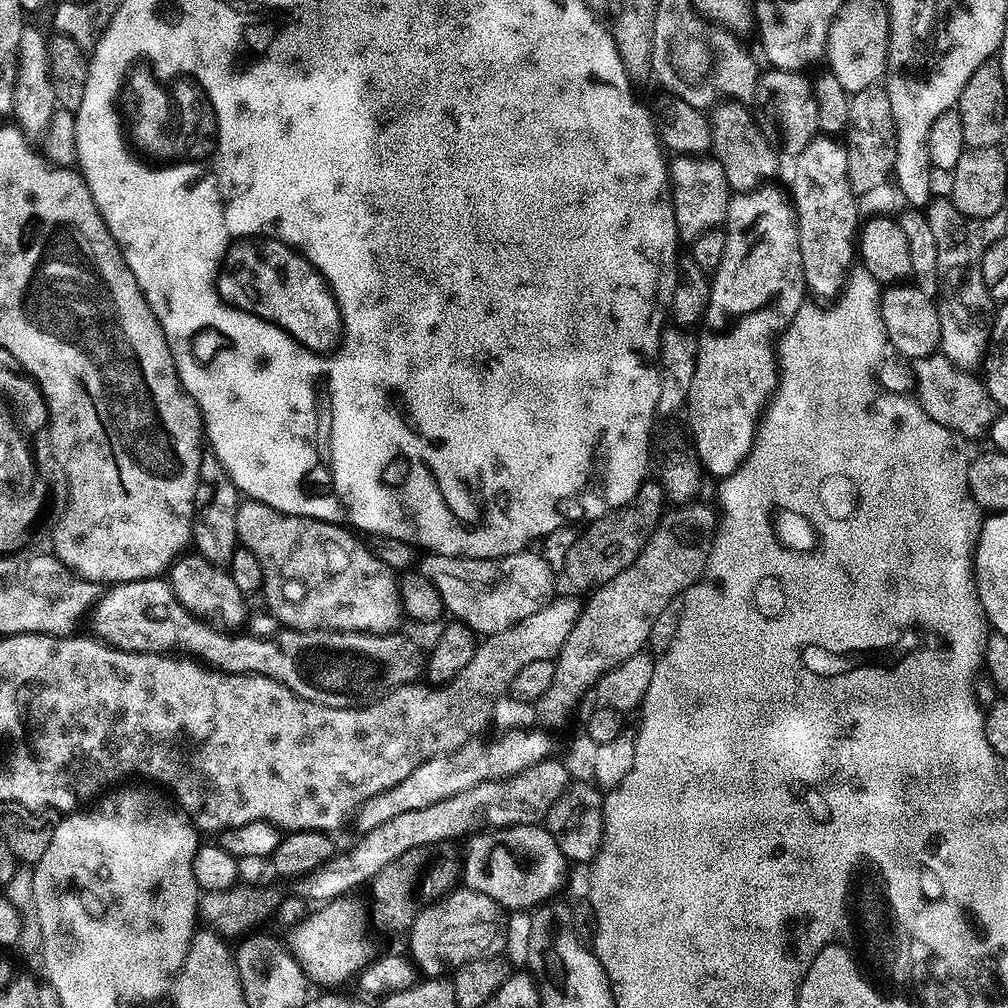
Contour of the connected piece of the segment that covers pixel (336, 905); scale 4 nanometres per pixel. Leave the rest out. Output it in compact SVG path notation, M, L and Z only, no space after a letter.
M340 898L317 907L320 908L317 912L316 909L309 911L304 920L287 933L290 951L313 985L340 984L350 976L355 977L370 959L368 948L356 929L356 912L350 901Z

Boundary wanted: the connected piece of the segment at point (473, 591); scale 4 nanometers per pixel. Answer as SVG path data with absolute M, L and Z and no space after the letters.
M525 550L518 554L499 556L497 560L463 560L460 556L424 554L421 555L420 564L418 560L418 571L434 584L449 617L455 618L459 623L471 629L473 633L493 636L496 632L501 632L522 622L522 618L530 618L530 614L534 614L553 599L552 576L554 576L554 570L545 562L539 551L532 551L536 550Z

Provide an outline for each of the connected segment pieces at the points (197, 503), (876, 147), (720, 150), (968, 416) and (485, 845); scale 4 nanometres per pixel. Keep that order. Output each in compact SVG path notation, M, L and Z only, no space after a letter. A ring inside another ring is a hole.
M208 450L200 457L200 480L196 484L196 497L192 502L192 544L199 555L221 566L227 565L238 547L238 510L242 503L241 493L236 491L230 474L217 456Z
M883 83L866 86L866 90L851 93L846 149L848 177L853 192L863 194L874 190L874 186L889 183L896 161L896 123L894 114L890 114L888 89Z
M724 104L711 113L712 151L716 161L722 166L726 174L726 182L733 193L755 193L763 189L767 180L776 176L780 168L780 160L772 149L770 141L764 137L764 132L752 121L744 106Z
M941 354L923 356L922 359L912 364L912 373L916 376L914 396L934 418L934 422L942 422L950 430L960 433L965 438L980 436L991 427L998 415L996 404L990 398L990 394L984 389L983 383L976 380L967 368L960 368L952 364L950 358Z
M519 824L513 828L481 830L469 835L466 842L468 845L464 848L464 868L462 864L463 887L478 894L486 894L486 898L494 898L494 902L498 902L509 913L520 912L523 908L535 909L550 900L564 884L566 861L562 850L558 850L558 842L554 842L547 827L540 824Z

